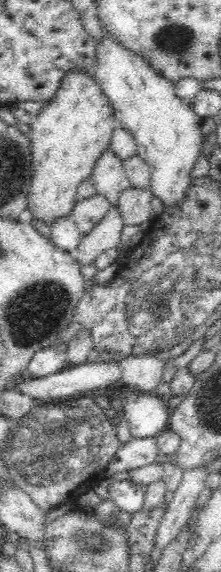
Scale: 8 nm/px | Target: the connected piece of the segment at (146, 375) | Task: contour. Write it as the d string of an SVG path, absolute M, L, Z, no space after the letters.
M143 354L123 357L117 361L121 368L120 386L132 388L137 392L156 392L161 383L166 361L163 358Z

